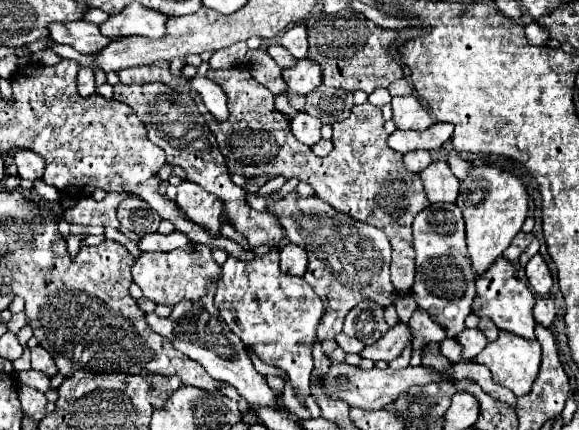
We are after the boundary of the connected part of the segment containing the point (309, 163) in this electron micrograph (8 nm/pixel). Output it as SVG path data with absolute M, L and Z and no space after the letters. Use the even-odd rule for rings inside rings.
M157 61L154 65L134 67L120 71L118 77L126 85L142 85L142 83L166 83L178 93L190 93L196 99L200 113L204 115L210 131L216 135L218 147L226 159L226 165L232 173L240 173L246 177L296 177L298 181L306 181L314 187L316 197L330 203L336 211L342 211L358 221L366 221L386 233L392 245L392 283L396 291L410 291L414 283L414 249L412 249L412 229L410 223L422 207L428 207L426 193L422 191L422 181L414 173L408 173L402 167L402 155L392 151L386 145L388 133L384 131L384 117L378 107L368 101L362 105L354 105L350 117L332 125L334 149L328 157L314 157L314 153L298 143L290 133L290 123L284 113L274 107L274 95L250 75L246 67L232 67L220 71L208 71L208 79L218 83L228 95L230 117L224 123L218 123L208 109L204 107L200 95L190 91L174 79L168 71L170 61Z

